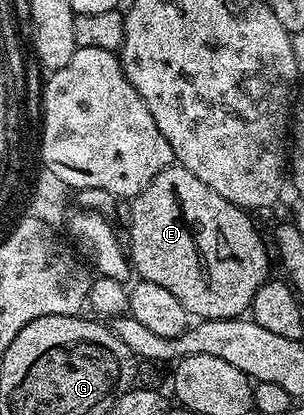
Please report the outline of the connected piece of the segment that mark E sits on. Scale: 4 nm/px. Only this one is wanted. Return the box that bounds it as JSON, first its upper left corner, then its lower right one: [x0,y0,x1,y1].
[127,163,270,321]

